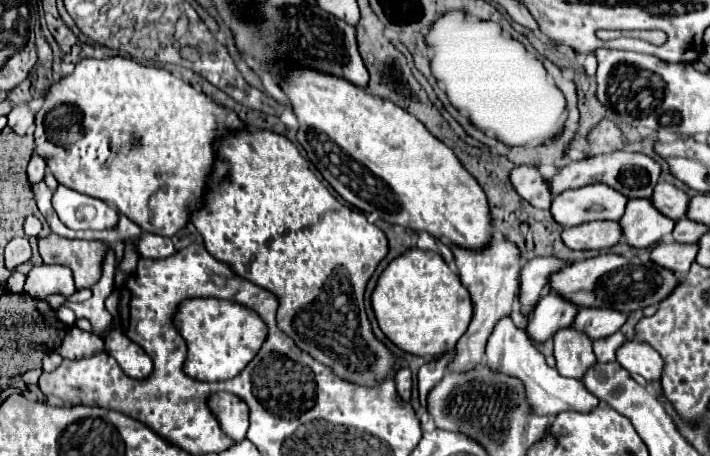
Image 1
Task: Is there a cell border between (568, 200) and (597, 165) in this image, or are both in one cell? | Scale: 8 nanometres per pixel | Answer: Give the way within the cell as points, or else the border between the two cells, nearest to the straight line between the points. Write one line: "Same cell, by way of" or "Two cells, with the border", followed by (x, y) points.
Two cells, with the border (555, 197), (564, 192), (564, 190), (581, 188), (588, 184), (602, 183), (611, 186), (614, 190), (618, 190), (618, 192), (621, 192), (629, 199)

